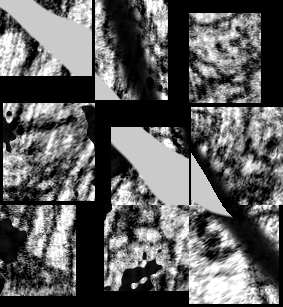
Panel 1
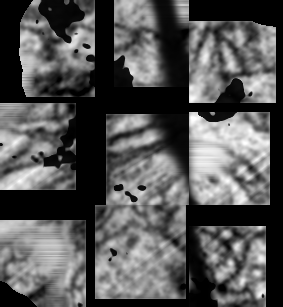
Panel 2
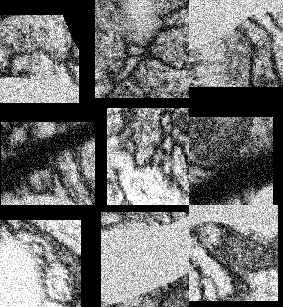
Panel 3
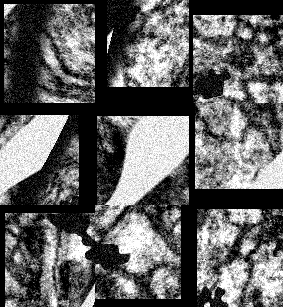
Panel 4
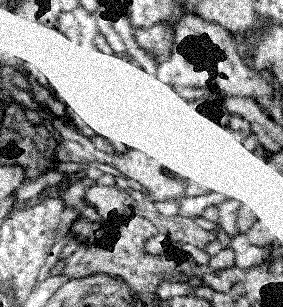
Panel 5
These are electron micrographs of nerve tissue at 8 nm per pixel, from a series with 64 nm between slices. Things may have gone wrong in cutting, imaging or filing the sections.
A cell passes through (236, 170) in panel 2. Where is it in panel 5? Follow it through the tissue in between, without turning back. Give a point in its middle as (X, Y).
(240, 125)

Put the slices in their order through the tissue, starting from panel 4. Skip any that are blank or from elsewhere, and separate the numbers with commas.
4, 3, 1, 5, 2

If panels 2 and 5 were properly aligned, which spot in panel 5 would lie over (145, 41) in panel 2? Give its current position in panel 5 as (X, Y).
(5, 114)

